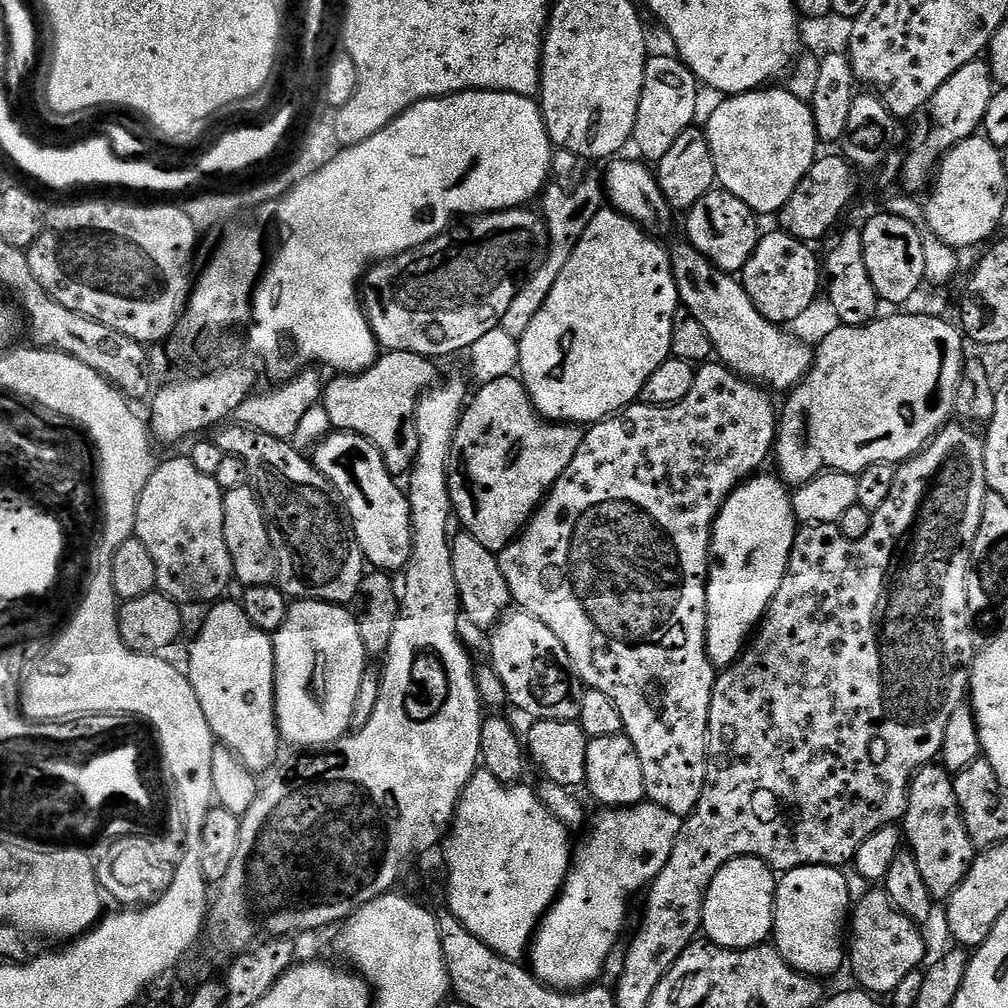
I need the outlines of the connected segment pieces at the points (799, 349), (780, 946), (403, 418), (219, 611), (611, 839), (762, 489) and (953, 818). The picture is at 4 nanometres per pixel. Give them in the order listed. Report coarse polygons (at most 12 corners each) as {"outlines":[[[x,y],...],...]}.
{"outlines":[[[697,248],[671,253],[680,302],[719,363],[791,393],[813,349]],[[839,867],[776,886],[774,947],[796,972],[846,964],[853,900]],[[385,351],[323,385],[333,429],[366,438],[396,478],[418,454],[427,356]],[[221,599],[186,675],[254,774],[279,758],[272,636]],[[600,810],[530,945],[549,988],[595,985],[681,817]],[[784,481],[730,493],[708,569],[708,657],[735,663],[786,578]],[[953,773],[912,775],[907,851],[933,901],[962,886],[978,849]]]}

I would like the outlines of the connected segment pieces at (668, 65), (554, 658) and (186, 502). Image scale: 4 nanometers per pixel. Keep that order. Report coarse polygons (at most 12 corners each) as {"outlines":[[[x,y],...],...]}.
{"outlines":[[[649,55],[634,148],[648,162],[697,123],[701,85],[683,60]],[[512,610],[490,664],[510,704],[579,721],[586,688],[558,634]],[[187,456],[136,507],[156,591],[211,605],[234,584],[224,489]]]}

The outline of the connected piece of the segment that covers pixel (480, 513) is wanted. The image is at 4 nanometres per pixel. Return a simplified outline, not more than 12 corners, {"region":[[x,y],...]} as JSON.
{"region":[[523,379],[479,390],[456,427],[455,519],[499,554],[586,432],[545,420]]}

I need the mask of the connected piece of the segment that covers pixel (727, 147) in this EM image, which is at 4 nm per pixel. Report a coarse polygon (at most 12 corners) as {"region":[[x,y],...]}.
{"region":[[791,89],[725,97],[705,136],[717,183],[777,215],[818,158]]}

